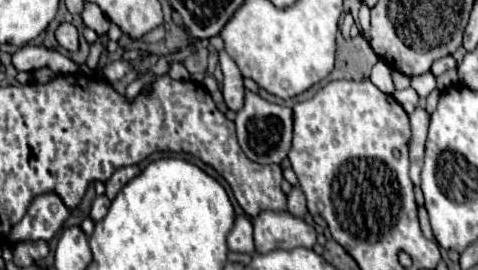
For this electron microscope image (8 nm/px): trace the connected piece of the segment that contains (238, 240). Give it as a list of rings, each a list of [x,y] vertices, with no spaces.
[[[240,216],[234,222],[232,232],[228,234],[228,246],[234,252],[254,254],[254,240],[252,240],[252,222],[248,216]]]

